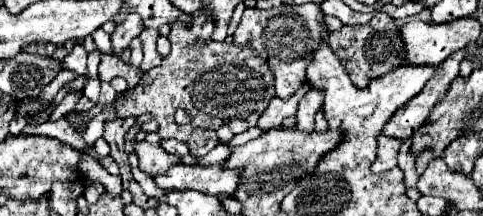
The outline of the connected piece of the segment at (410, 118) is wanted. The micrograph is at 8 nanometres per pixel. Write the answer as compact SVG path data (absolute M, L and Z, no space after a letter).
M456 51L456 55L448 59L448 63L440 65L438 73L426 83L426 87L414 99L410 99L400 111L396 111L396 115L392 115L390 123L384 125L382 133L398 139L412 137L428 119L432 107L446 95L450 83L458 77L458 65L464 57L466 51Z

